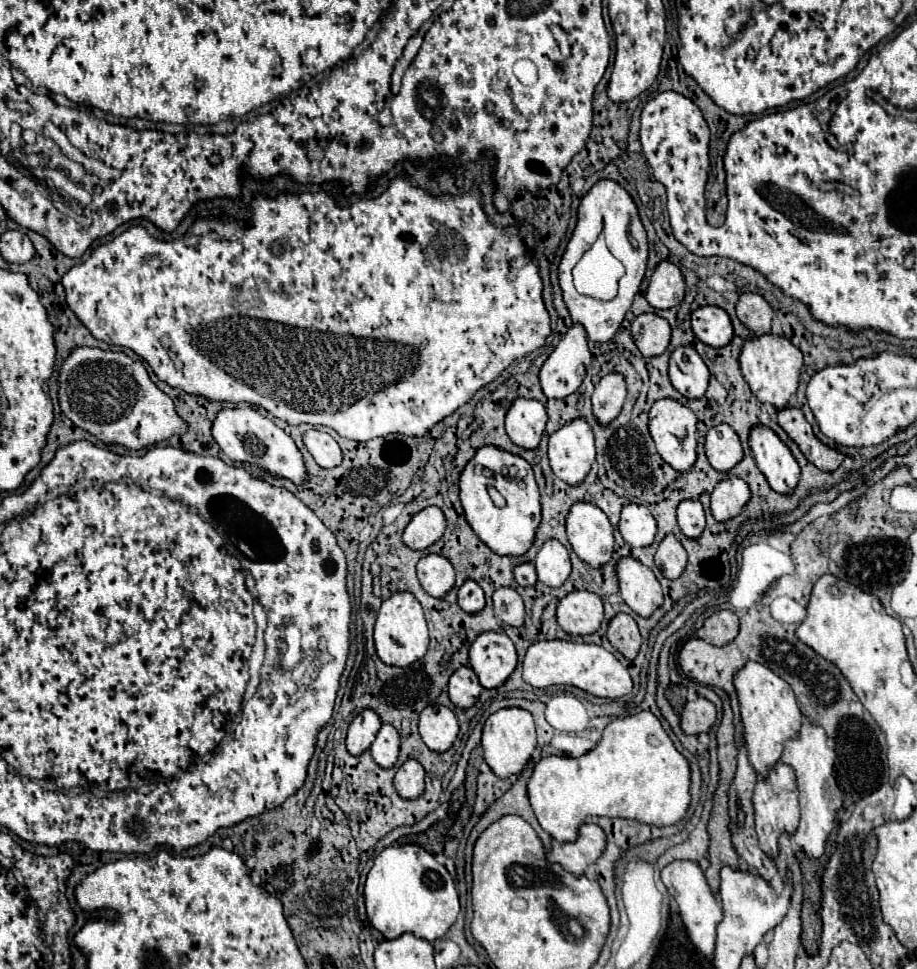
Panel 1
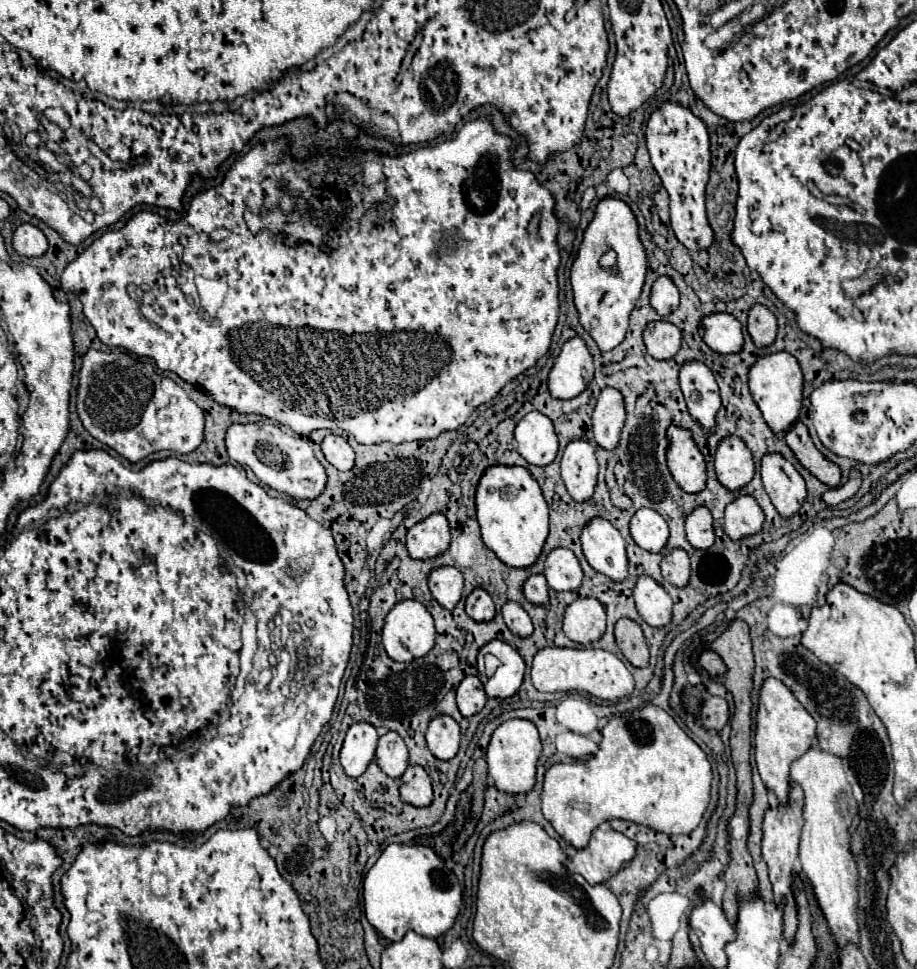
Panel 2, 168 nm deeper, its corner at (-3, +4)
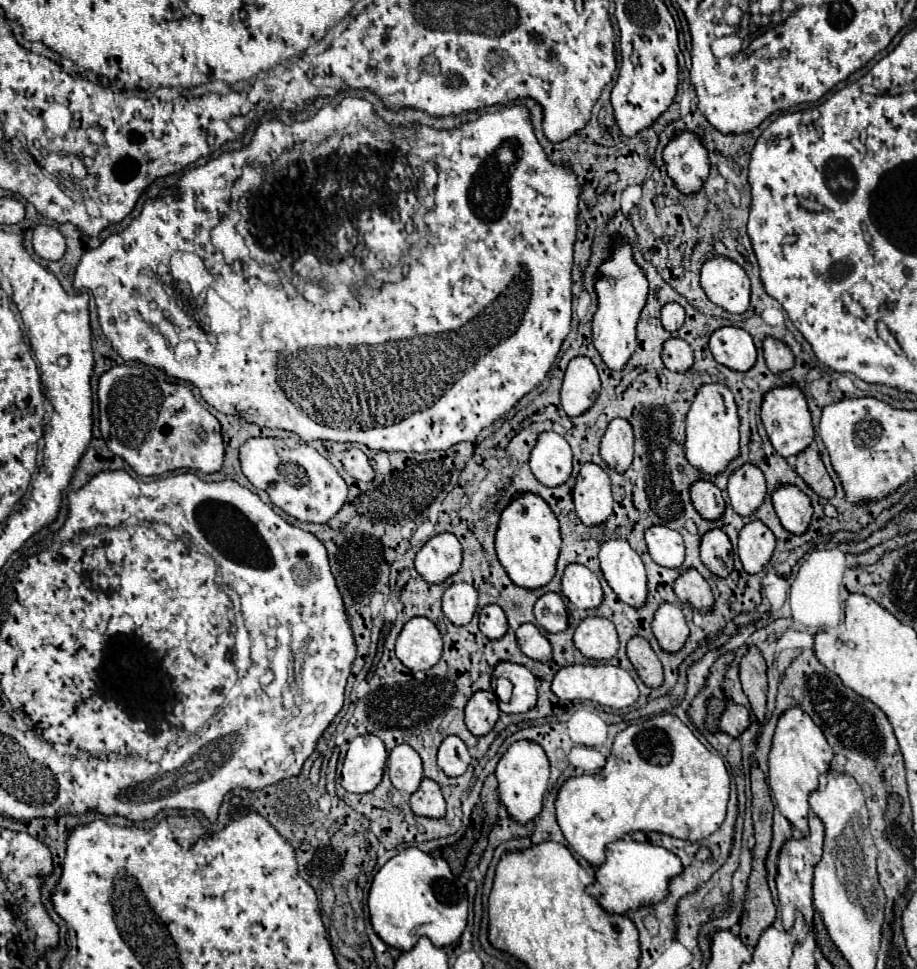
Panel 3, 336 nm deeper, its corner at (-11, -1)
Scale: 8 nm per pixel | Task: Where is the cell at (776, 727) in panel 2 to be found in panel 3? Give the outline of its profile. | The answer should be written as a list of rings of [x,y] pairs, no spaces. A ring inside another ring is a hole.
[[[800,708],[786,710],[776,726],[776,734],[770,750],[770,788],[776,798],[776,806],[784,818],[802,834],[808,836],[808,796],[818,790],[820,774],[826,774],[832,762],[832,748],[828,746],[822,730]]]

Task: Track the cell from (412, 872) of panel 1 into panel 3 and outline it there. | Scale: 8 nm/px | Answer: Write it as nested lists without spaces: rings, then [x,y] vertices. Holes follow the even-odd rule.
[[[406,848],[390,858],[374,876],[368,894],[368,912],[374,932],[392,948],[412,950],[420,936],[428,936],[434,946],[446,948],[466,928],[468,896],[466,890],[456,888],[446,860],[432,858],[418,848]]]

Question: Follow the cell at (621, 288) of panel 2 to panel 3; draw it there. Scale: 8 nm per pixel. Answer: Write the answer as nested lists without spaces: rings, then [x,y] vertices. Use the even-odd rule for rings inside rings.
[[[618,240],[618,246],[614,248],[612,256],[602,264],[600,268],[602,278],[596,282],[596,294],[598,294],[598,312],[594,314],[594,346],[600,352],[604,364],[610,370],[622,370],[630,356],[636,350],[636,322],[640,316],[640,310],[646,304],[648,296],[648,280],[642,274],[642,270],[632,260],[632,248],[624,244],[624,240]]]

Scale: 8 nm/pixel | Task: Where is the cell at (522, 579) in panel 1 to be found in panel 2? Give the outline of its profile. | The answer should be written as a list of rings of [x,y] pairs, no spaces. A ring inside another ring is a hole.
[[[530,575],[524,581],[524,595],[528,601],[536,605],[546,605],[548,603],[548,583],[544,575]]]

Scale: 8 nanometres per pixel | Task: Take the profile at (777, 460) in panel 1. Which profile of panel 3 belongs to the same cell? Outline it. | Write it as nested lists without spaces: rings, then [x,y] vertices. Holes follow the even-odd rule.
[[[780,486],[772,494],[774,510],[780,518],[780,524],[792,534],[804,534],[812,520],[812,504],[806,494],[796,486]]]

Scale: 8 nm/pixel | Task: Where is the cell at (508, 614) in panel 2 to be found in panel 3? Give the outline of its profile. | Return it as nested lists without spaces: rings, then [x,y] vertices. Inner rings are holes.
[[[522,624],[516,630],[516,638],[518,638],[520,650],[528,658],[532,658],[536,662],[550,662],[552,660],[552,646],[550,646],[548,638],[534,624]]]

